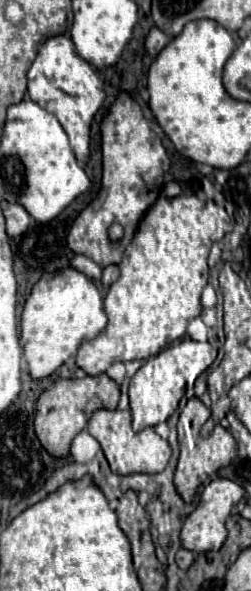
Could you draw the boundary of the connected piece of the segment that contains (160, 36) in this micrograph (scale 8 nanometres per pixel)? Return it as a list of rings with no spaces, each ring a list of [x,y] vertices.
[[[153,27],[153,29],[149,31],[149,35],[145,37],[145,49],[147,49],[147,55],[149,55],[149,57],[157,57],[159,51],[161,51],[169,41],[171,41],[171,39],[169,39],[159,27]]]

